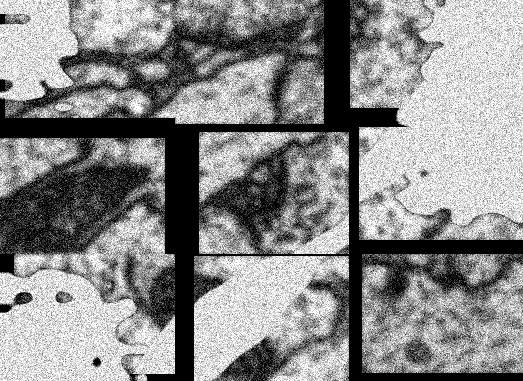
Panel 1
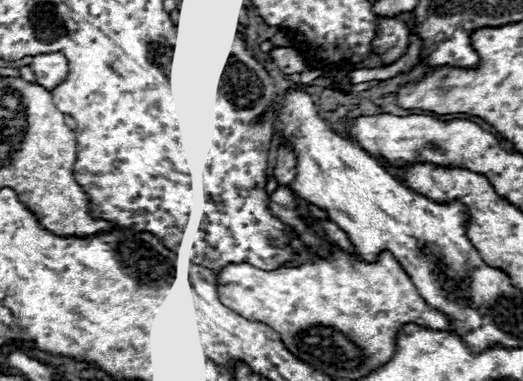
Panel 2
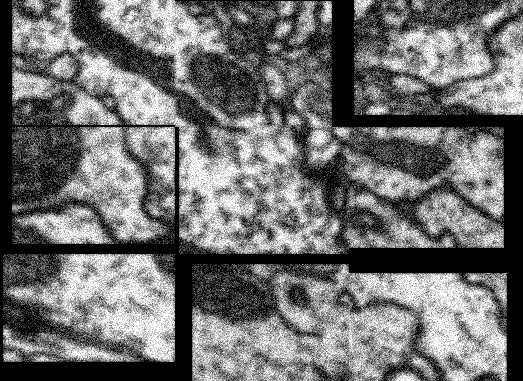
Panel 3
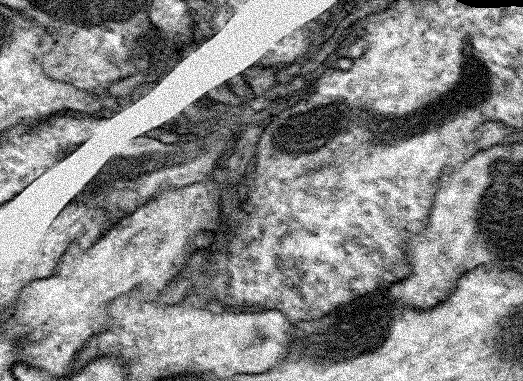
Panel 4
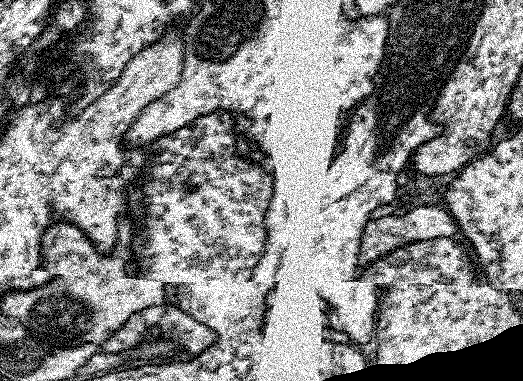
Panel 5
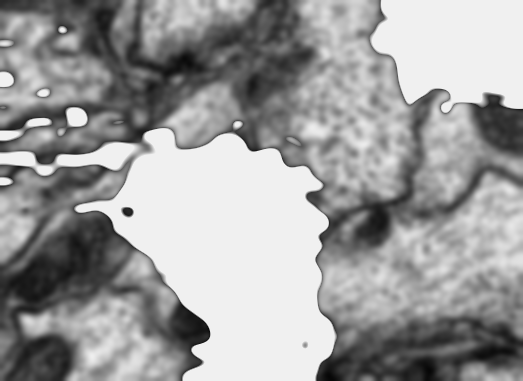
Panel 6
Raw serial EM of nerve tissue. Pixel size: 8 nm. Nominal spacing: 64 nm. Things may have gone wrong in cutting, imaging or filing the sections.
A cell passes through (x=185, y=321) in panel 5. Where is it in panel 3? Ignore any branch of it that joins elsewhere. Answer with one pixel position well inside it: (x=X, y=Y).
(x=63, y=68)

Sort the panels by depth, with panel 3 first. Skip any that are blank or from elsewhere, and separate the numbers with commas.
3, 4, 2, 6, 1, 5

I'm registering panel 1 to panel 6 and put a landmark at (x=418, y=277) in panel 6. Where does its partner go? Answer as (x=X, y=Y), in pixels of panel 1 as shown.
(x=426, y=353)

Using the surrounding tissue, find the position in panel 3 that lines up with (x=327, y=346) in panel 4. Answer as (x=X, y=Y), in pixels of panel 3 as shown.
(x=231, y=297)

